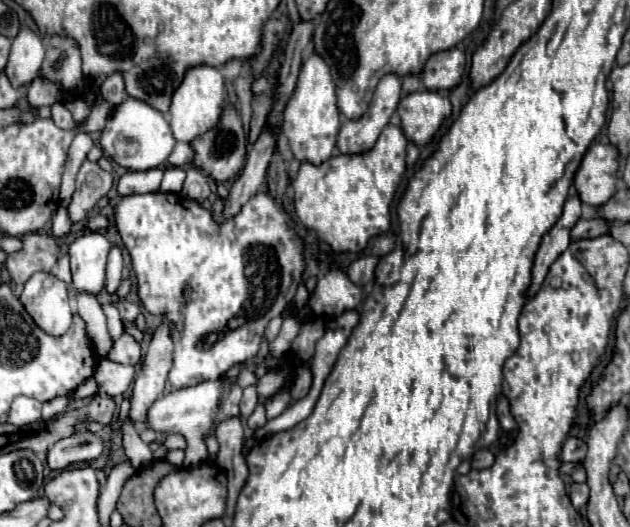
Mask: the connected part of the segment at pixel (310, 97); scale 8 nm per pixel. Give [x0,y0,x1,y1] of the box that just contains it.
[281,52,341,164]

